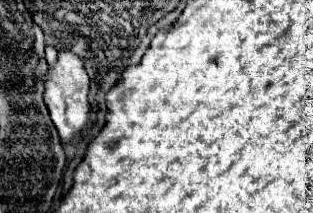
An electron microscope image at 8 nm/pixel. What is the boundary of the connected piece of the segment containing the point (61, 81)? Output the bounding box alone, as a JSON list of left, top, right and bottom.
[45,52,91,144]

